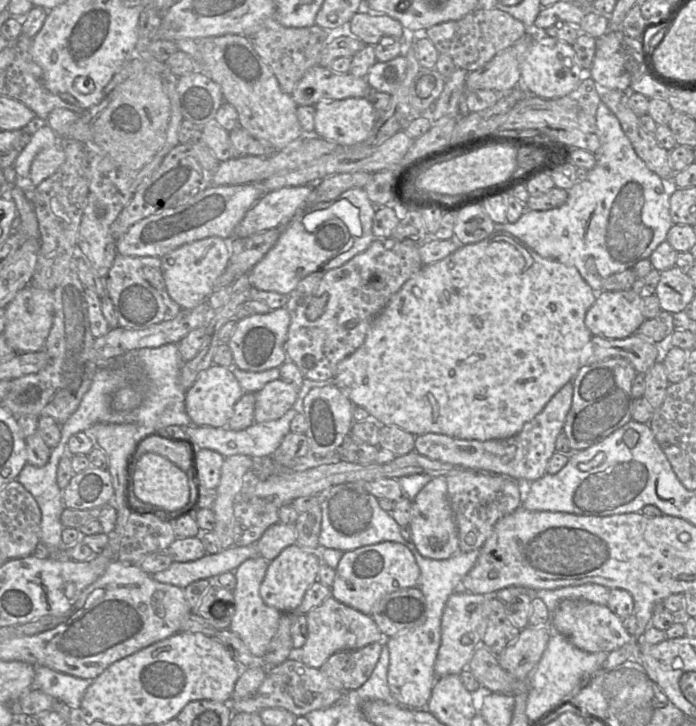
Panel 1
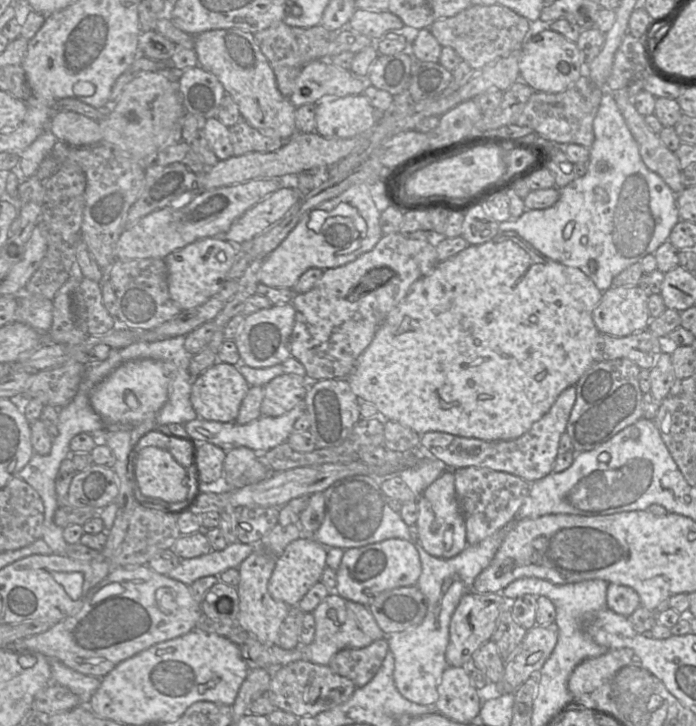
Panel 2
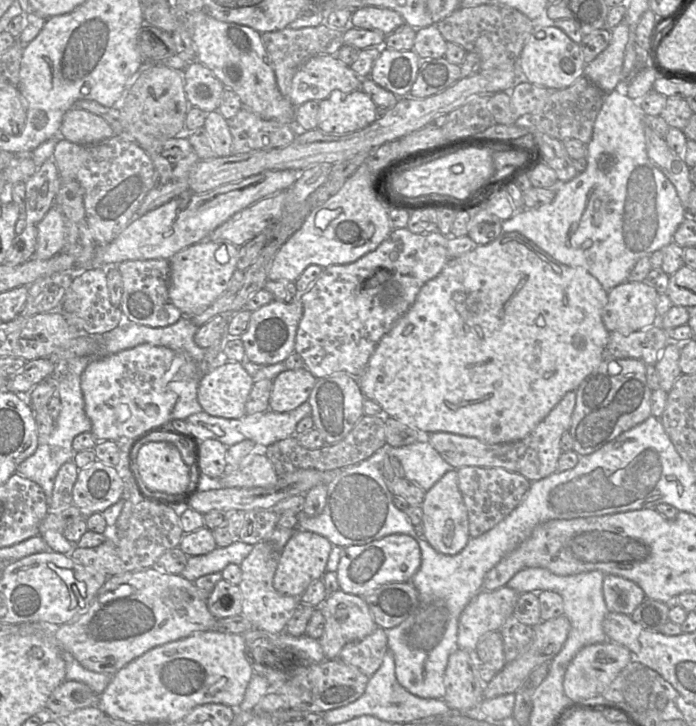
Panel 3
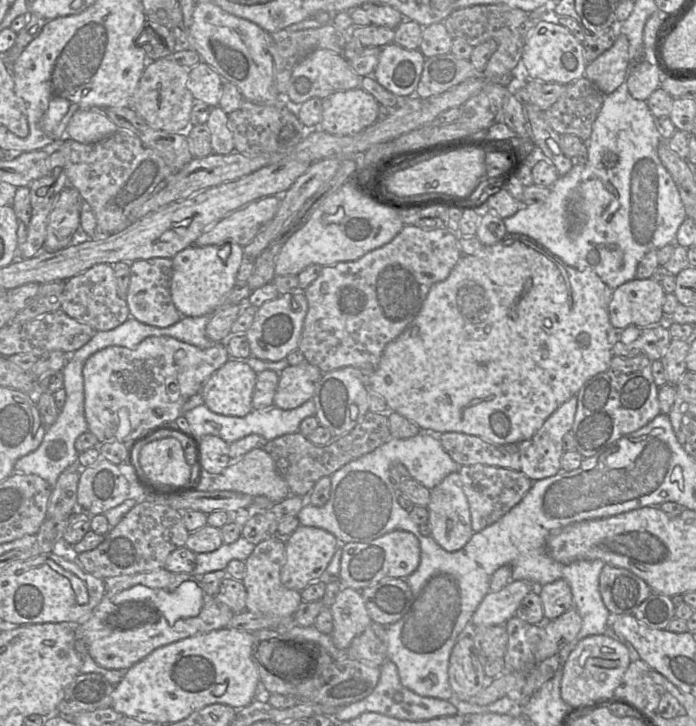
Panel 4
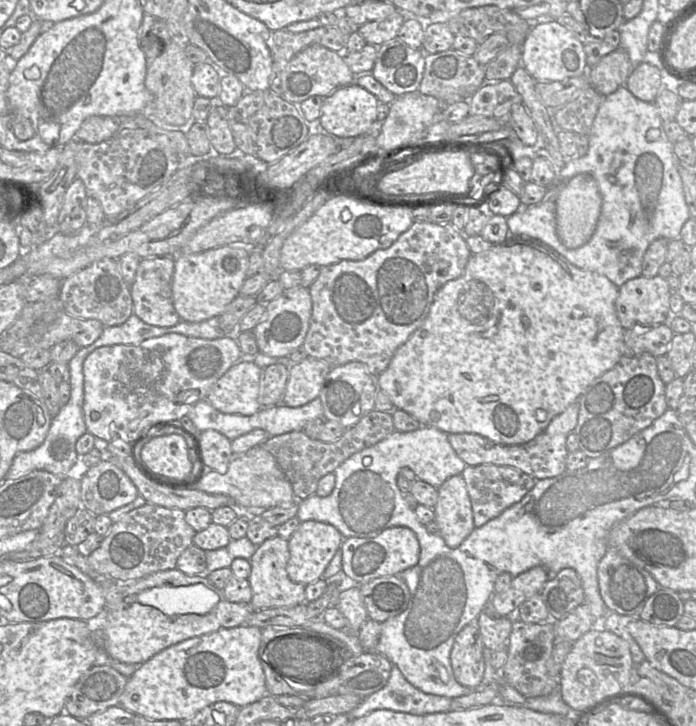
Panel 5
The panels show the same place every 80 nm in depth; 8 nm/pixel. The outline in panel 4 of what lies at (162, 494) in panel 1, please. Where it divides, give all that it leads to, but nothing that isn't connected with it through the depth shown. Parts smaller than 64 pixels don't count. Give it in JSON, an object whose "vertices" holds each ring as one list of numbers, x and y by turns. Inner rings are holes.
{"vertices":[[162,438,144,445,139,454,144,480,152,488,180,489,187,483,190,467,181,443]]}

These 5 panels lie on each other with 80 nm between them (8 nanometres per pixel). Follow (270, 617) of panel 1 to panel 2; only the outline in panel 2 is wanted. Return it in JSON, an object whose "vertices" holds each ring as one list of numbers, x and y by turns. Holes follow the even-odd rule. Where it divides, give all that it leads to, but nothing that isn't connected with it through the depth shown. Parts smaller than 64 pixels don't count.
{"vertices":[[257,546,255,550,237,568,240,581,237,586,239,612,236,619,239,628,253,634,266,647,277,644,280,626,287,616,290,606,275,600,268,591,268,582,275,568,277,556]]}

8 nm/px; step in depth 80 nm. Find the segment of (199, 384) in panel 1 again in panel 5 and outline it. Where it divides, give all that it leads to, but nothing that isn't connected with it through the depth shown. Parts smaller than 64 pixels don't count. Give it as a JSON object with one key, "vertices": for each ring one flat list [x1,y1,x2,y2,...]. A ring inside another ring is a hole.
{"vertices":[[238,361,211,387,206,399,227,414,249,416,261,409,258,400,263,369,253,361]]}

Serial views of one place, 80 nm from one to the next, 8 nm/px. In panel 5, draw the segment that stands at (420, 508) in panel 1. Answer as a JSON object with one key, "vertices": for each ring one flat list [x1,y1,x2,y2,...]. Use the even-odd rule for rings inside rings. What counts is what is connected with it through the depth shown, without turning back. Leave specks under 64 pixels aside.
{"vertices":[[461,474,448,478,438,488,438,500,433,510,435,513,434,521,438,527,438,534,451,548,458,547,475,529,471,501,465,480]]}

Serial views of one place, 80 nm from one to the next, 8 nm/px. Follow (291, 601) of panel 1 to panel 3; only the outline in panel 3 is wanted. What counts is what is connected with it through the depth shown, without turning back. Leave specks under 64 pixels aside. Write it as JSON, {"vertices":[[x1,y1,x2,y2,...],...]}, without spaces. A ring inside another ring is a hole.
{"vertices":[[297,527,281,551,273,579,274,588,281,594,300,597,313,582,322,579,332,548,333,544,326,537]]}

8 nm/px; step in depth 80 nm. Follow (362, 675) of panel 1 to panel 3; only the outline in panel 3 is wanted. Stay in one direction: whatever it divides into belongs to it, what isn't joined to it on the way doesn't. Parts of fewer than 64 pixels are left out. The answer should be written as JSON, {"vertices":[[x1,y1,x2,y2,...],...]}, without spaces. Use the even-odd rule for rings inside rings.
{"vertices":[[377,627,365,638,346,644,335,659,357,667,371,677,380,668,387,651,386,630]]}

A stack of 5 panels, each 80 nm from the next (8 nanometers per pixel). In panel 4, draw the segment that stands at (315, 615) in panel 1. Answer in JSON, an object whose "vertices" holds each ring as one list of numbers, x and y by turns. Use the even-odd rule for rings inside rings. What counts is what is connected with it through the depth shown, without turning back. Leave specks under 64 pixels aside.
{"vertices":[[343,587,330,610,334,624,330,635,337,649,347,649,352,640,373,622,361,591,352,588]]}

